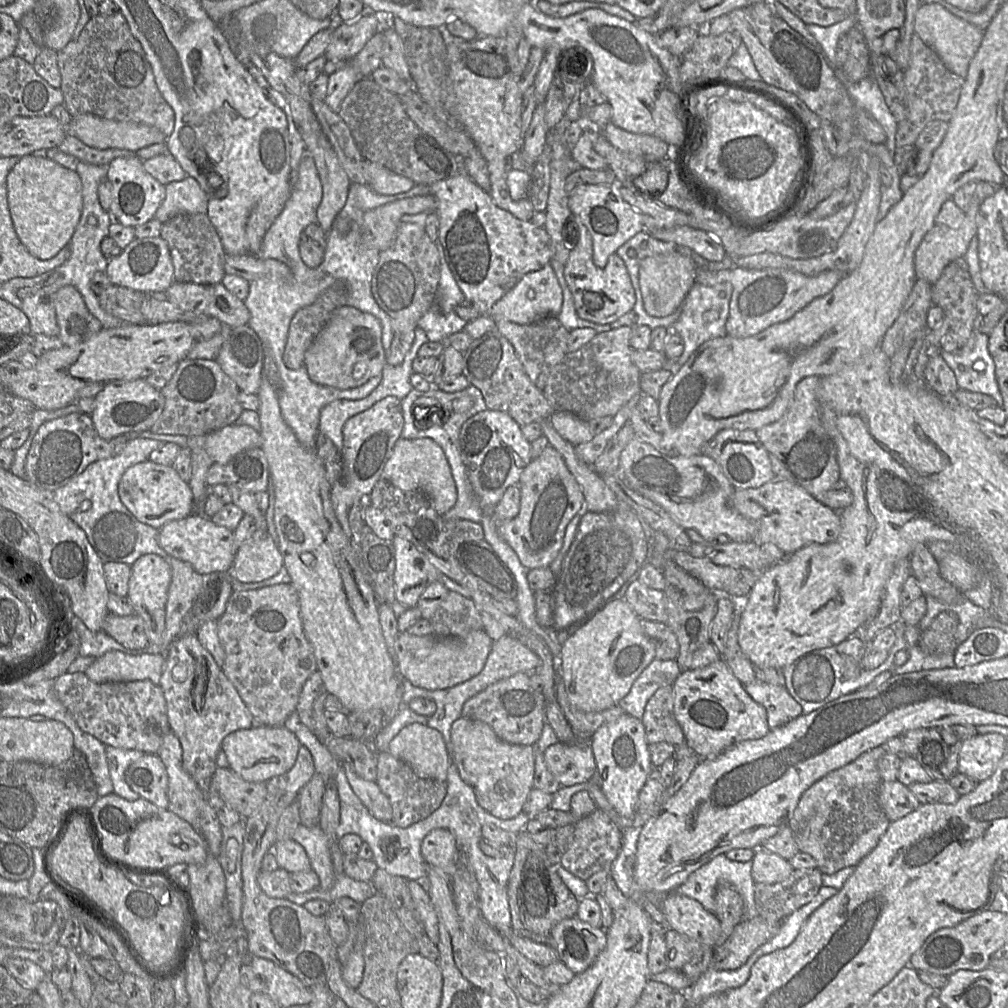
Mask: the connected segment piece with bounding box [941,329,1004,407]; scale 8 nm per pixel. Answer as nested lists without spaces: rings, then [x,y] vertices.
[[[973,329],[970,338],[973,340],[973,344],[972,350],[969,353],[957,354],[955,352],[942,350],[941,355],[948,366],[953,370],[960,389],[990,395],[996,400],[997,405],[1002,407],[1004,402],[996,379],[995,362],[988,348],[989,335],[981,332],[979,329]]]

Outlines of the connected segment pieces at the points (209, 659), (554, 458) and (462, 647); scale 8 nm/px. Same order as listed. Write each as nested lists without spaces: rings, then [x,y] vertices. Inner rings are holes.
[[[194,634],[179,636],[171,643],[166,652],[166,664],[159,686],[166,700],[171,732],[178,738],[182,748],[183,769],[203,789],[206,798],[207,786],[217,769],[216,759],[223,739],[235,731],[252,728],[254,717],[223,669]]]
[[[550,444],[523,469],[519,513],[506,522],[498,522],[498,534],[511,546],[520,562],[529,570],[549,567],[563,543],[566,527],[585,507],[583,492],[568,470],[561,454]]]
[[[482,630],[471,631],[462,639],[416,636],[399,632],[395,642],[395,663],[399,675],[414,686],[427,690],[453,687],[479,674],[487,660],[492,639]]]

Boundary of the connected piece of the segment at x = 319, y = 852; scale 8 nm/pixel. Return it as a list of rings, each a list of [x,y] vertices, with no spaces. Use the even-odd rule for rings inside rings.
[[[300,824],[292,838],[305,849],[311,867],[319,877],[319,888],[330,889],[335,875],[330,858],[329,848],[332,842],[329,837],[318,825],[310,828]]]

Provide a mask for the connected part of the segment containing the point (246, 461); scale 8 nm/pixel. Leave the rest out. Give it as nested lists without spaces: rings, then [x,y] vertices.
[[[261,447],[241,451],[225,464],[214,463],[207,472],[208,487],[234,484],[250,493],[267,491],[269,467]]]

